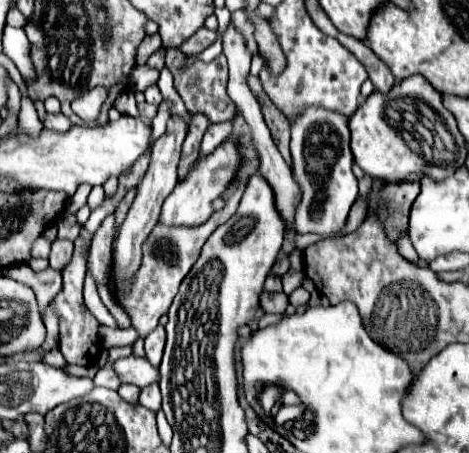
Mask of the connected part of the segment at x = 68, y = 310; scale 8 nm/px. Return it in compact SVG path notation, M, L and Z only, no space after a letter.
M78 237L72 263L62 269L62 291L52 299L52 305L58 313L58 323L60 323L58 349L64 355L66 363L92 365L98 357L98 351L100 351L100 339L98 339L98 325L100 323L84 307L84 299L82 299L82 285L84 285L84 273L86 273L86 261L82 257L82 249L84 249L84 241L82 241L82 237Z

